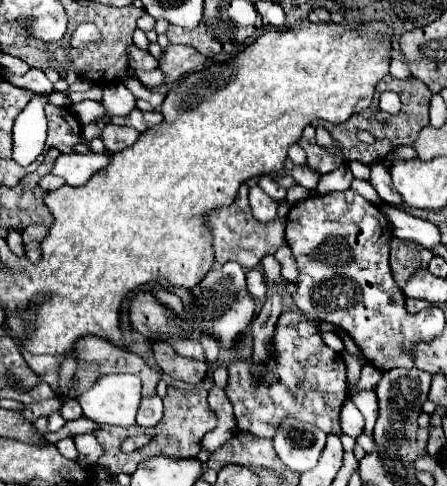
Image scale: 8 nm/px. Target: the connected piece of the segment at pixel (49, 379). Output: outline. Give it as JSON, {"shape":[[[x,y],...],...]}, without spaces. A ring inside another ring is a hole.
{"shape":[[[21,352],[25,362],[29,364],[29,368],[33,368],[33,372],[37,372],[41,376],[41,380],[45,380],[53,390],[59,392],[59,376],[57,376],[57,370],[59,370],[59,364],[61,364],[61,358],[59,356],[33,356],[29,352]]]}

